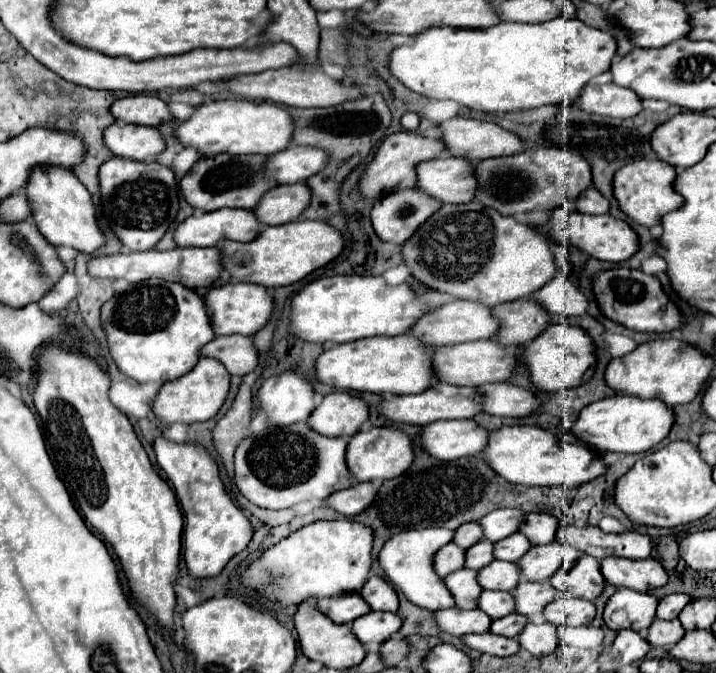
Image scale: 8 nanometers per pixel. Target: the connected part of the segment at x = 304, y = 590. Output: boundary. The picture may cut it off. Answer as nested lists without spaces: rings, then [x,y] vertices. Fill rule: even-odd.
[[[348,519],[316,521],[266,549],[240,573],[240,583],[282,605],[300,605],[308,597],[358,593],[370,571],[370,551],[372,531],[366,525]]]

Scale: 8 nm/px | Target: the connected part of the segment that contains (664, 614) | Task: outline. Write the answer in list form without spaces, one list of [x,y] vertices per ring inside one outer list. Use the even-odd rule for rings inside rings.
[[[666,595],[664,599],[660,599],[658,603],[658,609],[656,609],[656,619],[664,619],[664,621],[670,621],[670,619],[676,619],[678,613],[690,603],[690,597],[688,595]]]

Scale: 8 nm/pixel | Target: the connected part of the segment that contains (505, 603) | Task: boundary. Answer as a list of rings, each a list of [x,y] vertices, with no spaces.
[[[482,591],[478,599],[478,607],[490,619],[500,619],[514,611],[514,597],[508,591]]]

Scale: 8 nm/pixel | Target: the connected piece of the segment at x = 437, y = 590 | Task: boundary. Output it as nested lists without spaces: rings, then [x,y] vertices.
[[[428,527],[428,529],[416,529],[416,531],[402,531],[396,533],[394,537],[390,537],[380,555],[378,555],[378,563],[382,567],[382,571],[386,573],[386,579],[404,593],[404,597],[422,607],[422,609],[430,609],[430,611],[438,611],[438,609],[446,609],[454,605],[454,599],[450,595],[450,591],[446,589],[446,585],[442,585],[444,581],[436,575],[434,565],[432,565],[432,557],[434,553],[450,543],[454,537],[454,531],[450,529],[442,529],[442,527]]]

